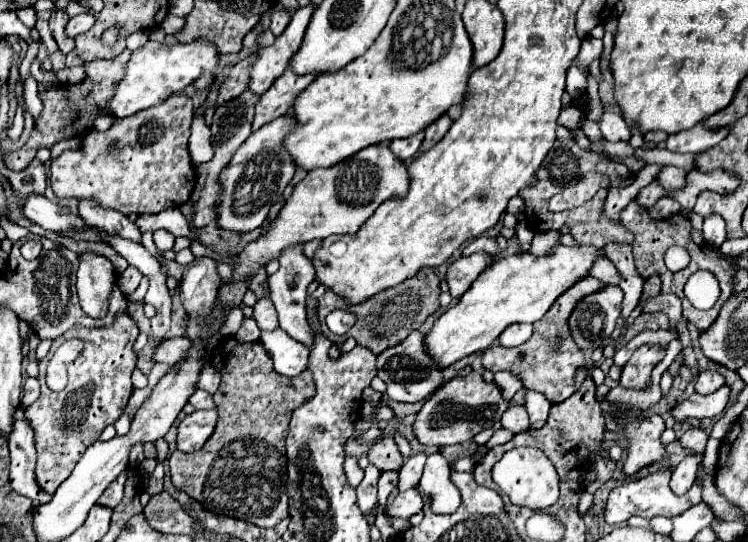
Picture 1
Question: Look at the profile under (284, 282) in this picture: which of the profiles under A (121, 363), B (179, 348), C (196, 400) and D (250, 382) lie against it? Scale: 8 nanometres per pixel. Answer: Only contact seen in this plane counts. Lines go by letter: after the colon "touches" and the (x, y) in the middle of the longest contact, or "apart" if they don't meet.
A: apart
B: apart
C: apart
D: apart

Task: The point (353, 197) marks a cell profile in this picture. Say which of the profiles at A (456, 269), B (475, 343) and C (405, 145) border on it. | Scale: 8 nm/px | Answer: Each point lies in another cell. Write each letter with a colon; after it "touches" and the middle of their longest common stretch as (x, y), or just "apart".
A: apart
B: apart
C: touches (394, 153)

